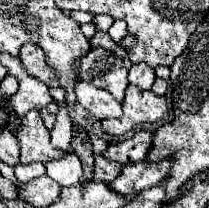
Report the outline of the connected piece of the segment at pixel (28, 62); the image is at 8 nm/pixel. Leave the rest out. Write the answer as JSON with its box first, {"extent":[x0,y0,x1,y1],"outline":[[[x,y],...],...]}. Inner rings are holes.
{"extent":[19,44,59,88],"outline":[[[25,44],[23,50],[19,52],[19,58],[23,62],[23,68],[37,80],[41,80],[43,84],[47,84],[47,88],[57,88],[59,86],[59,78],[55,72],[51,72],[51,68],[45,64],[45,54],[43,50],[39,50],[39,46],[35,44]]]}

